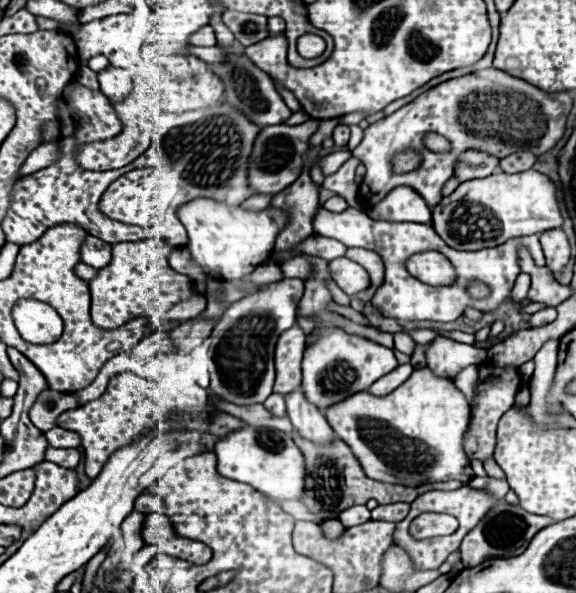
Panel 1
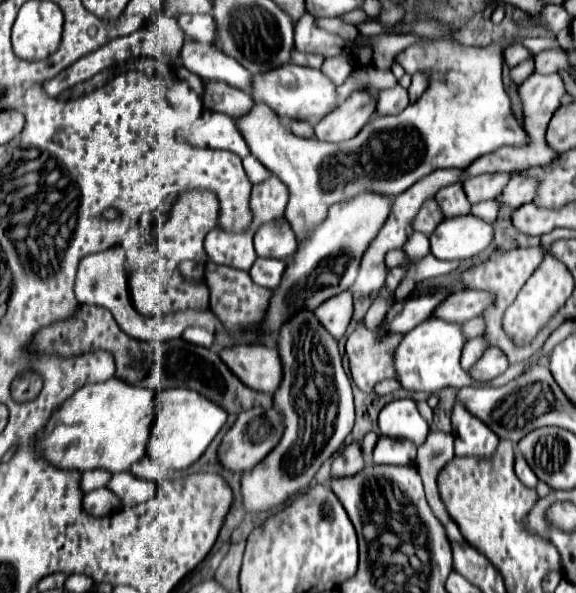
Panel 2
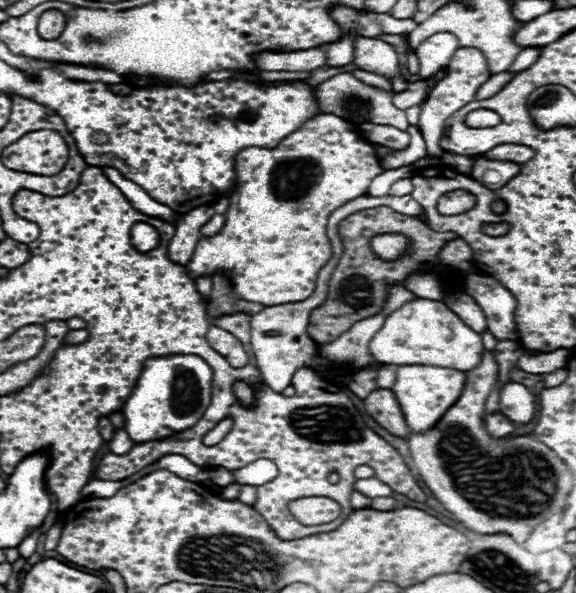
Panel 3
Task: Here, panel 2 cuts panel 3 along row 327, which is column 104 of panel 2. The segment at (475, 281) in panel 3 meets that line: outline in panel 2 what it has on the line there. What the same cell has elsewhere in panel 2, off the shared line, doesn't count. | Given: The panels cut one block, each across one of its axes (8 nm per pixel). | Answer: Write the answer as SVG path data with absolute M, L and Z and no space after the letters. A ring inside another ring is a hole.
M98 488L84 496L84 510L90 512L92 516L108 516L122 508L124 508L122 500L108 488Z

